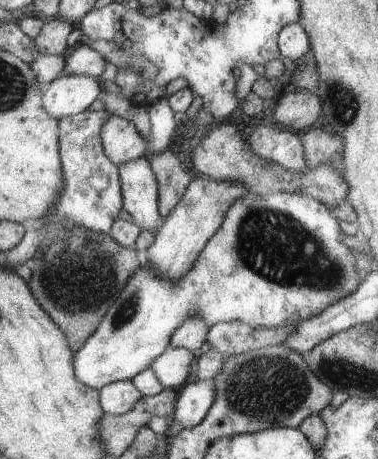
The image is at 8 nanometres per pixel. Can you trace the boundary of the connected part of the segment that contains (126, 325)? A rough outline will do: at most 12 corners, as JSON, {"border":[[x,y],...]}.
{"border":[[251,192],[178,282],[147,259],[74,352],[132,380],[187,318],[297,325],[361,283],[339,221]]}

